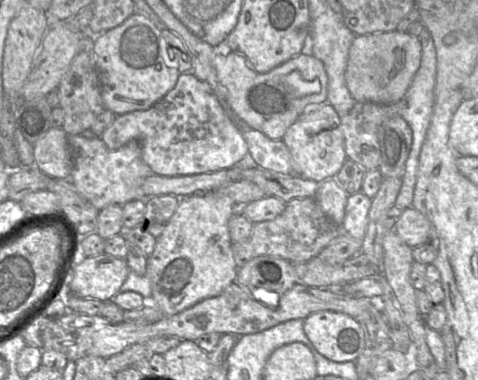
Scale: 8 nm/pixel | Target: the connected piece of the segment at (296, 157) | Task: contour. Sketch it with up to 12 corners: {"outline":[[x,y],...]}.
{"outline":[[328,102],[306,109],[281,139],[295,174],[336,179],[348,159]]}

